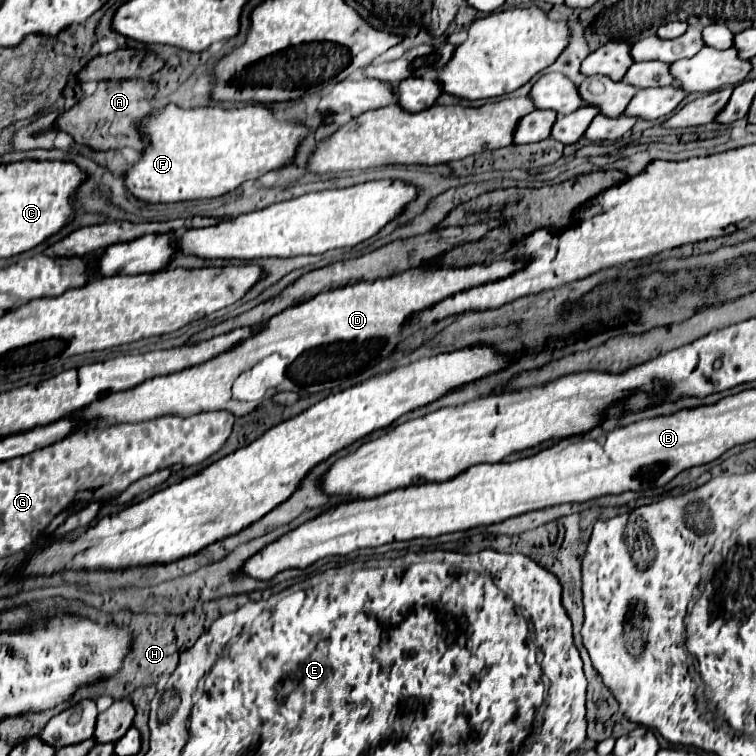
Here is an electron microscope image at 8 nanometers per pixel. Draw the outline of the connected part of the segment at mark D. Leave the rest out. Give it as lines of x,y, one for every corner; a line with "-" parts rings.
509,257
463,269
417,267
387,279
325,291
313,297
311,301
293,305
277,313
267,323
263,323
253,337
241,341
241,345
235,345
233,349
227,349
225,353
219,353
217,357
201,365
193,365
179,373
153,377
145,381
145,385
137,385
129,391
125,389
125,393
110,393
93,401
89,409
81,409
81,417
97,417
97,421
93,421
93,425
81,425
81,429
141,423
165,415
189,417
217,409
225,409
241,417
245,413
251,413
255,406
251,406
253,404
250,402
233,399
233,381
271,353
279,353
281,357
289,359
289,377
285,385
281,385
281,389
305,393
337,389
347,379
365,373
381,359
391,355
391,351
401,341
403,323
411,313
427,309
459,291
483,285
485,281
497,281
501,277
507,277
517,269
521,269
521,261
513,261

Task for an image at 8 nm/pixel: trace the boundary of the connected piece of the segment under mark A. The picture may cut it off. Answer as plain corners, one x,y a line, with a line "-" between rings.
101,81
93,95
81,97
71,109
65,109
53,123
55,129
69,133
75,143
87,145
95,151
131,147
143,151
145,143
137,131
137,121
141,121
149,111
149,101
153,99
157,87
151,81

